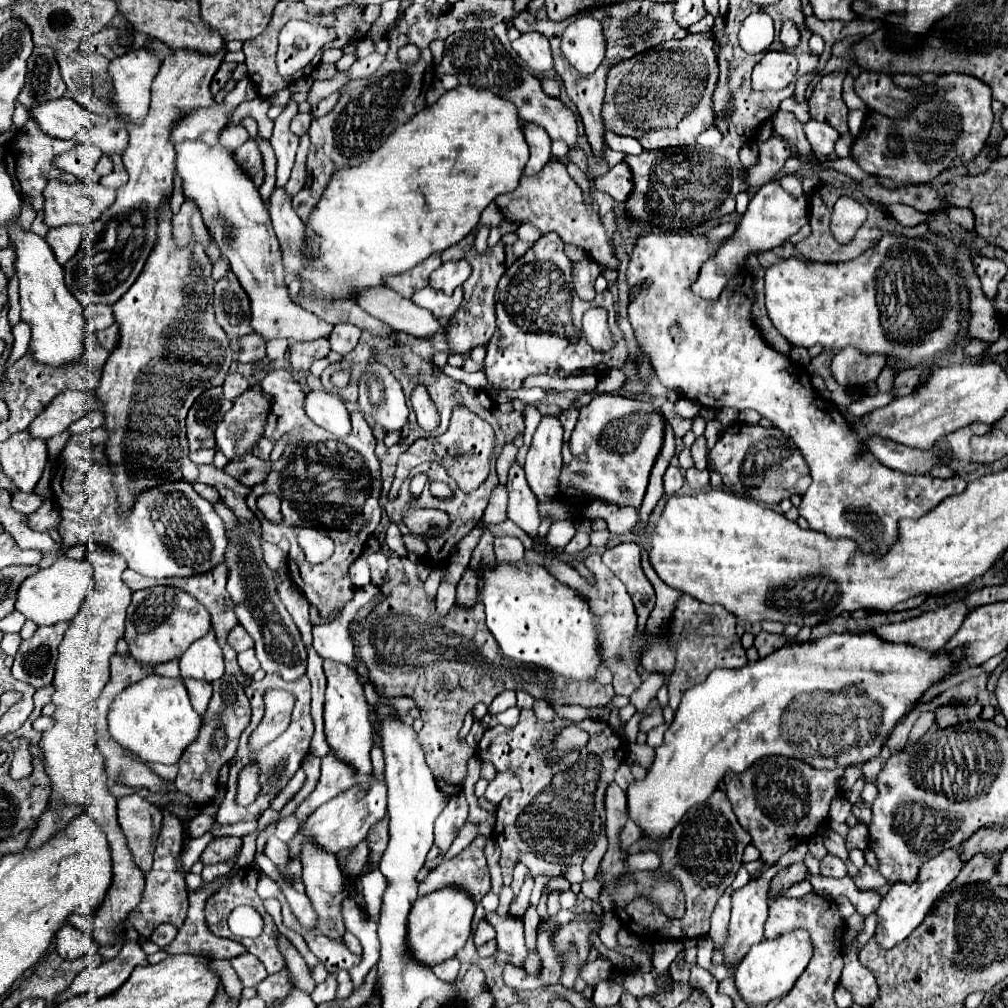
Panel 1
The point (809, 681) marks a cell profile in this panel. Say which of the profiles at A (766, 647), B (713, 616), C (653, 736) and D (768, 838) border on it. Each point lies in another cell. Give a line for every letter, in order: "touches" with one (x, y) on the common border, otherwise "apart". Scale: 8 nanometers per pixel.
A: touches (780, 648)
B: touches (706, 678)
C: touches (664, 737)
D: touches (782, 755)

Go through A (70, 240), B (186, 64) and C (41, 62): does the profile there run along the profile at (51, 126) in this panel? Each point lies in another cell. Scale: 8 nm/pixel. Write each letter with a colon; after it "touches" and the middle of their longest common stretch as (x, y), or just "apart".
A: apart
B: touches (128, 139)
C: touches (46, 100)

